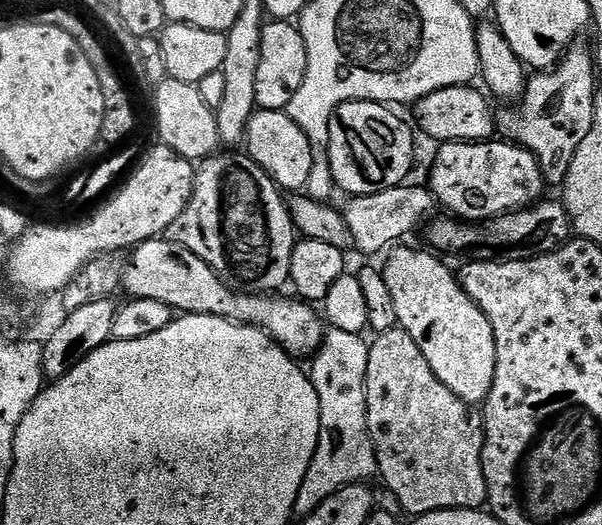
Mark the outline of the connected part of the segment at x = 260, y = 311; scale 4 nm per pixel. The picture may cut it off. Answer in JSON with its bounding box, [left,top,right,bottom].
[121,237,324,357]

